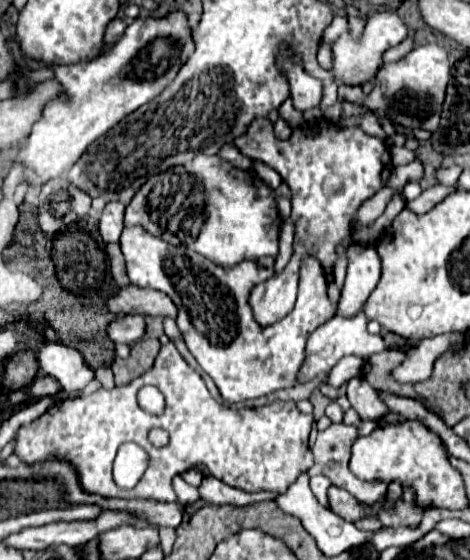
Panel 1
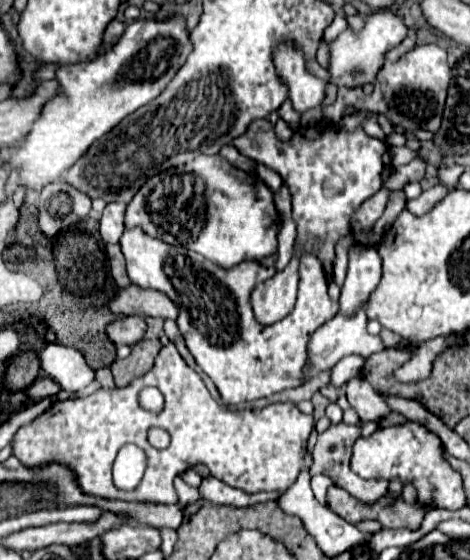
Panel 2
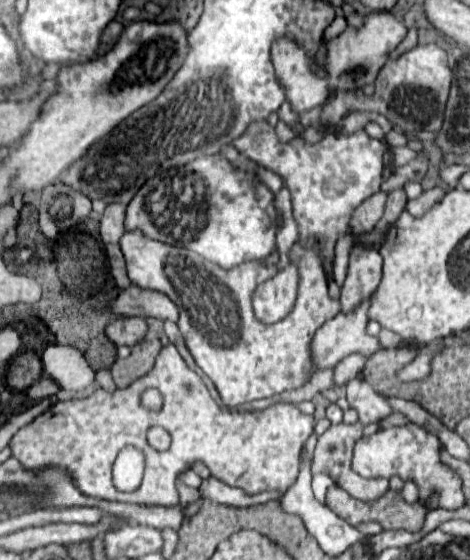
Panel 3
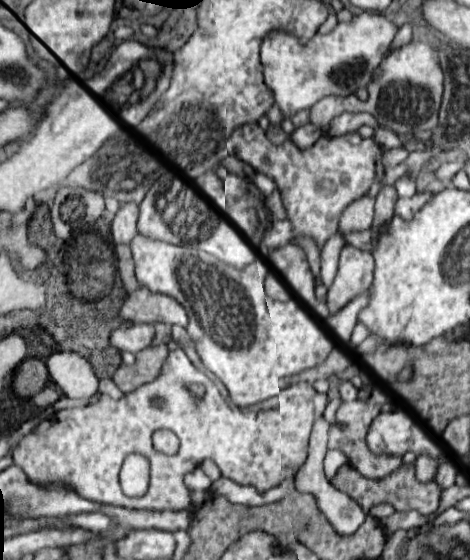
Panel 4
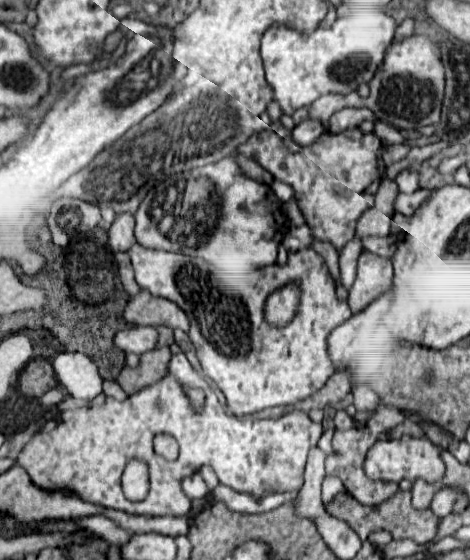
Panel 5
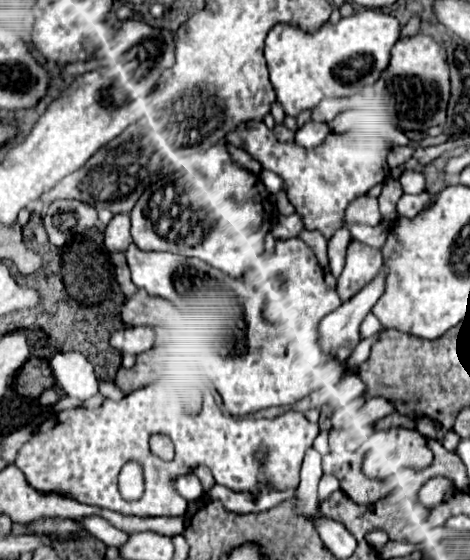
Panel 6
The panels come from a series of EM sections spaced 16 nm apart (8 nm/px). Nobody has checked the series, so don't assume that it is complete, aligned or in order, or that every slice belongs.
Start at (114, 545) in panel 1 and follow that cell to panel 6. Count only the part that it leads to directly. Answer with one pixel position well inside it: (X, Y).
(141, 547)

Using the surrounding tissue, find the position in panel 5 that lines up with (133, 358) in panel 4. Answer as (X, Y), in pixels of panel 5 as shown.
(137, 359)

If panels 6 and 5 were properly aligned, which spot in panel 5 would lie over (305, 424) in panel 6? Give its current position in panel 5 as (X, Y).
(309, 425)

